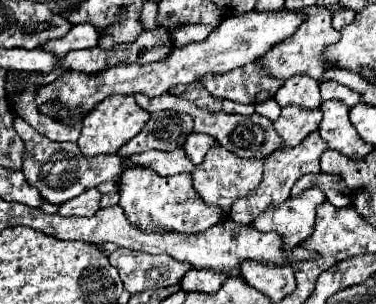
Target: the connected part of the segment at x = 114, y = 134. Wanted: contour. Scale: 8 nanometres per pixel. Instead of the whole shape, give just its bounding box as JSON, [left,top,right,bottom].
[76,97,150,157]

